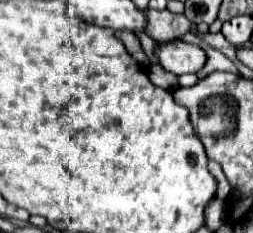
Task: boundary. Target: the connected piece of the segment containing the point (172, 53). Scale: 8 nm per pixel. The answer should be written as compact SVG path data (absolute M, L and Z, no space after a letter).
M183 40L165 42L157 48L161 66L177 76L181 74L197 74L205 66L205 52L197 44L187 44Z

